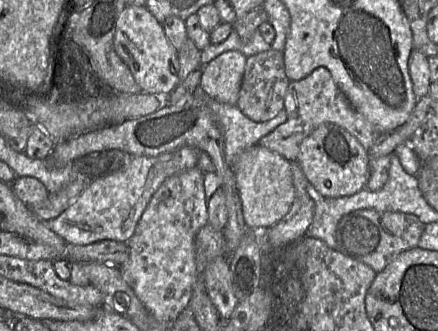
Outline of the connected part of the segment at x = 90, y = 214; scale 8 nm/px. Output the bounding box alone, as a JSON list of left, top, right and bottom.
[46,147,202,245]

